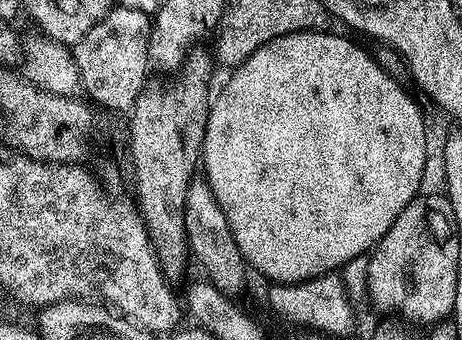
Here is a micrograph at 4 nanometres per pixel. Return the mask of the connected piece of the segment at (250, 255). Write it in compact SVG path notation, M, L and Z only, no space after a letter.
M308 31L305 33L290 33L284 37L273 39L269 43L265 43L257 51L253 51L253 55L249 55L249 59L245 63L241 63L233 70L232 81L227 81L223 85L223 90L219 94L214 94L213 100L210 102L207 110L207 126L205 127L205 139L203 140L203 151L201 154L201 173L209 183L209 187L213 191L213 195L217 199L217 203L221 203L221 211L225 211L225 219L229 221L229 231L233 231L233 239L237 243L237 247L241 251L243 260L247 262L252 270L255 269L263 277L268 277L271 283L281 285L298 285L301 281L308 281L314 277L326 277L339 271L342 265L347 265L350 261L358 262L364 255L370 254L371 250L378 245L379 240L385 235L385 231L389 231L389 227L393 227L393 219L397 219L397 215L401 215L401 211L412 199L420 192L419 184L423 181L423 172L427 169L427 125L423 122L423 113L419 110L419 105L413 98L407 97L407 93L398 85L396 78L390 73L386 73L379 66L378 60L374 56L371 57L358 45L355 41L350 41L347 37L338 37L332 31Z

